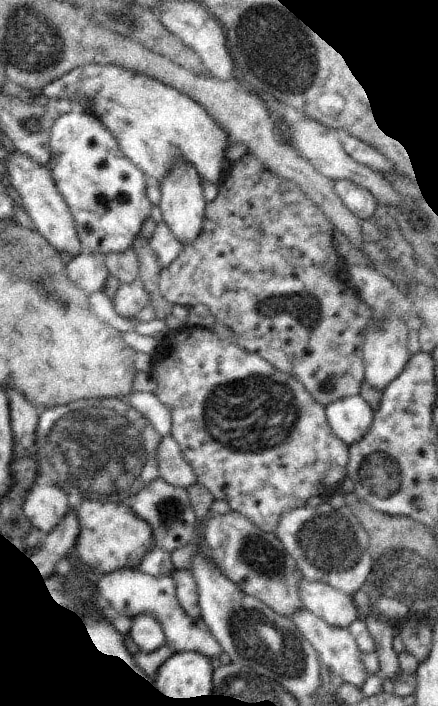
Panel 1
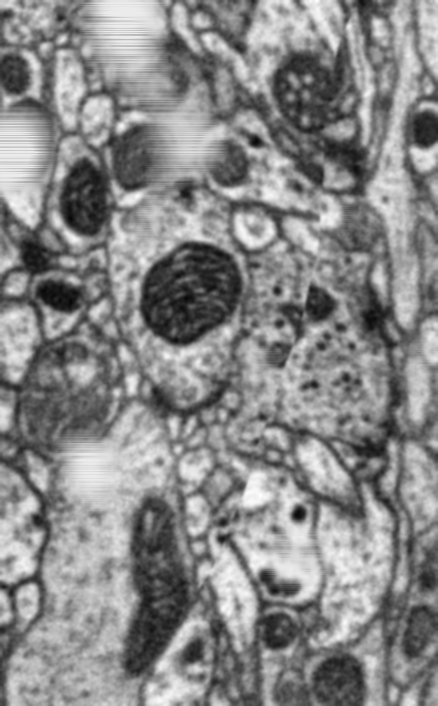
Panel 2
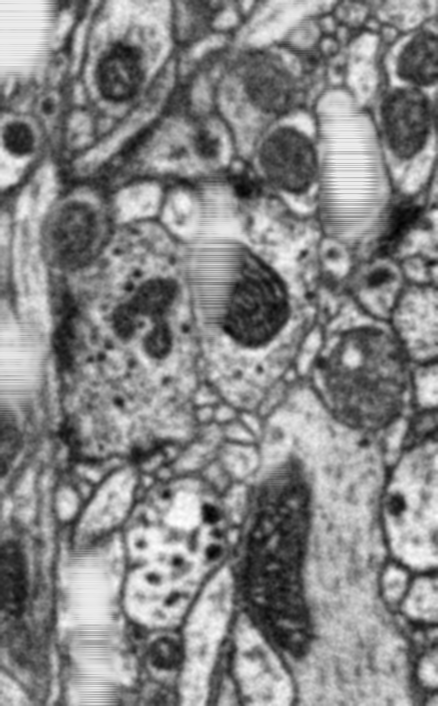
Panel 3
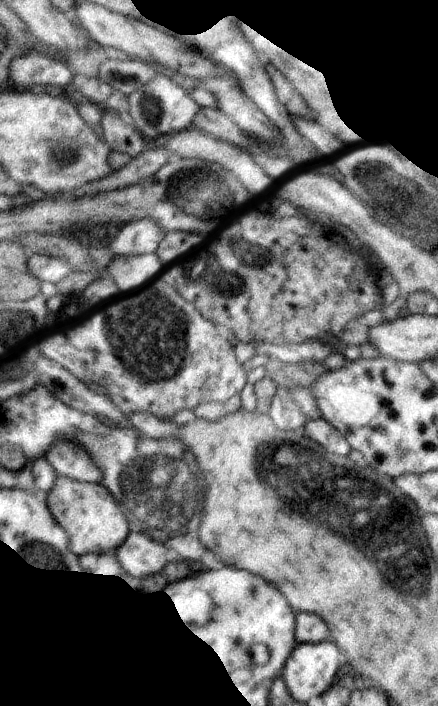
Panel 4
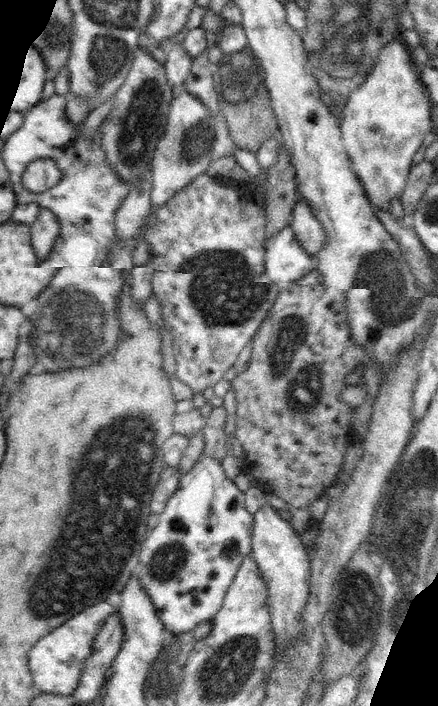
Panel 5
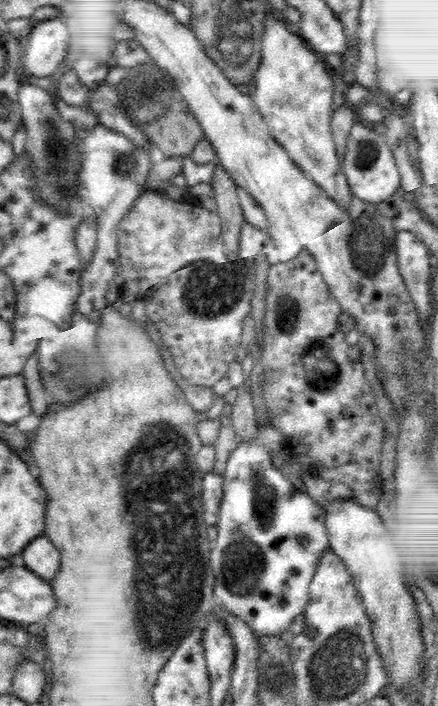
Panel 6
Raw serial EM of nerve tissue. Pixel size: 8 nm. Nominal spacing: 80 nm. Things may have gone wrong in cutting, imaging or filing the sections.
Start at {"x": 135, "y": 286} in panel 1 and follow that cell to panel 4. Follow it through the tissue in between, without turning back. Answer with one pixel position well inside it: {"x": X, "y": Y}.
{"x": 284, "y": 411}

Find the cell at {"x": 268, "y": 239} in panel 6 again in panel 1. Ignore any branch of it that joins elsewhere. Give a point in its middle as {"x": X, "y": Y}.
{"x": 350, "y": 416}

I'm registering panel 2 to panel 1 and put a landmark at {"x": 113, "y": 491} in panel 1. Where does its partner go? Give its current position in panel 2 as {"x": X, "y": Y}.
{"x": 49, "y": 359}

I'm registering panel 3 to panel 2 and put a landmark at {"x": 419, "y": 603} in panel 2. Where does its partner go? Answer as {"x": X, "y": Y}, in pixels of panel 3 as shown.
{"x": 19, "y": 618}

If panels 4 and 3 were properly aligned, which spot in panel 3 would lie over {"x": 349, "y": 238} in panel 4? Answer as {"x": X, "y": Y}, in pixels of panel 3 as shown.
{"x": 61, "y": 411}

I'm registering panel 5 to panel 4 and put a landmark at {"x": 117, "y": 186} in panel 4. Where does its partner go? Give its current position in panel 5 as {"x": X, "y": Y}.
{"x": 365, "y": 201}

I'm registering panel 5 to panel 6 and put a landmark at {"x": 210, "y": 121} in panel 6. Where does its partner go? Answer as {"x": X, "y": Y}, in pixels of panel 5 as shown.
{"x": 284, "y": 124}

